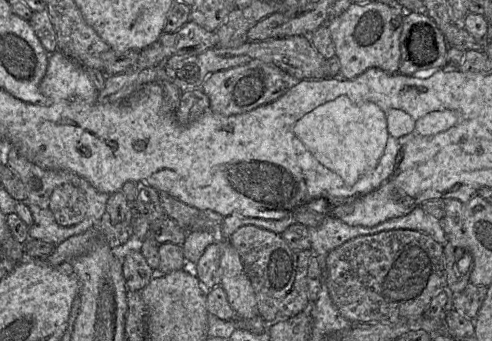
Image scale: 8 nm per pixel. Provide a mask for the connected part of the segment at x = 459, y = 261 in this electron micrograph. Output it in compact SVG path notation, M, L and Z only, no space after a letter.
M447 241L443 246L446 287L453 294L462 292L470 283L470 275L473 268L471 253L461 247L455 248Z

